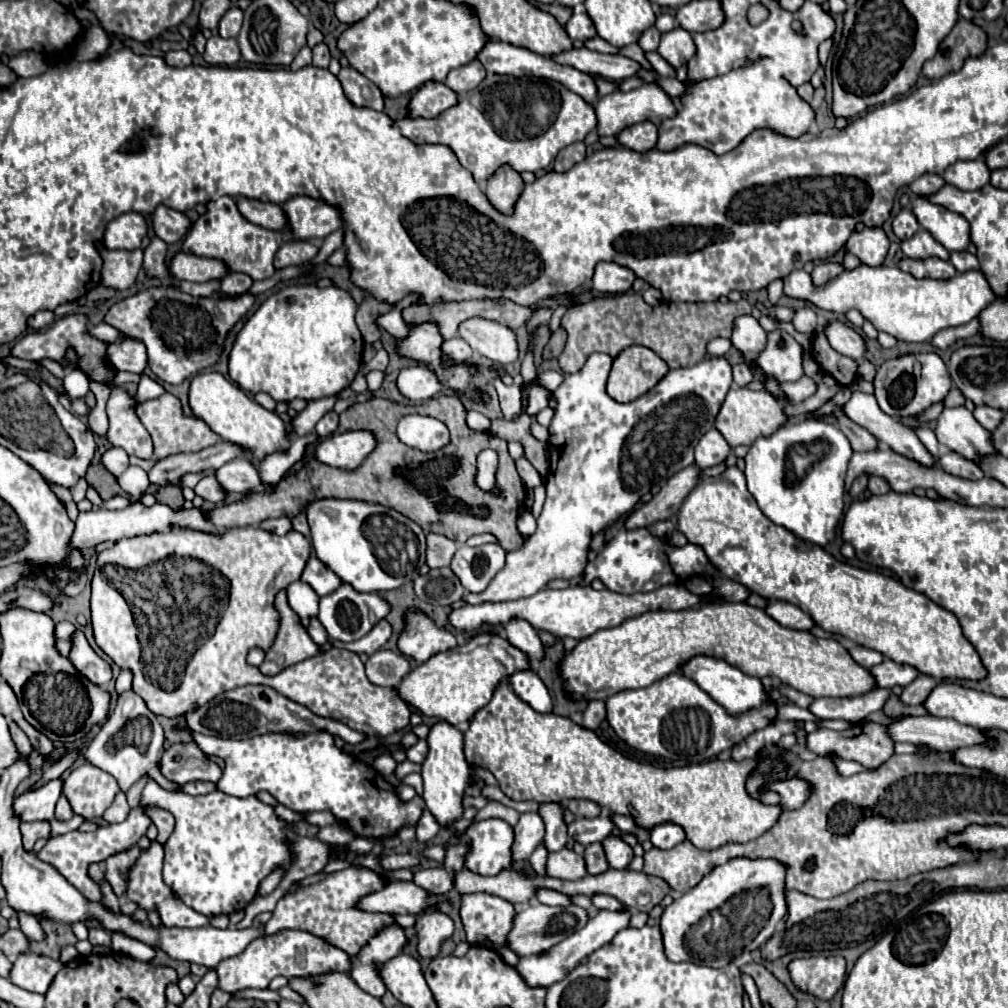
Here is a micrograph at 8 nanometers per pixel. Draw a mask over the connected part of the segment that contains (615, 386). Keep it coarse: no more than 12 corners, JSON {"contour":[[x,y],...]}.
{"contour":[[627,348],[613,360],[607,394],[633,402],[669,366],[653,350]]}

